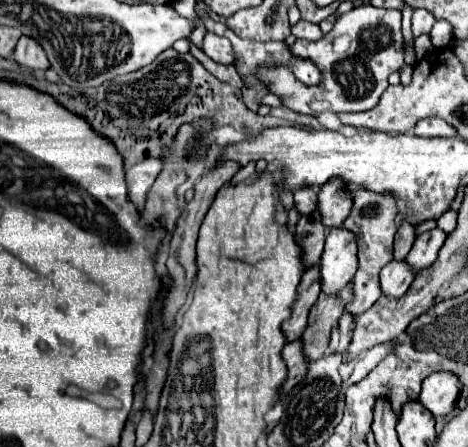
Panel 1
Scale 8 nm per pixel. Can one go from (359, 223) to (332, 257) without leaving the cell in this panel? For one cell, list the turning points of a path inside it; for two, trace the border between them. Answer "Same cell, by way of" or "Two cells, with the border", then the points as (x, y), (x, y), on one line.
Two cells, with the border (343, 226), (349, 229), (349, 232), (354, 232), (357, 235), (359, 267), (353, 281)

